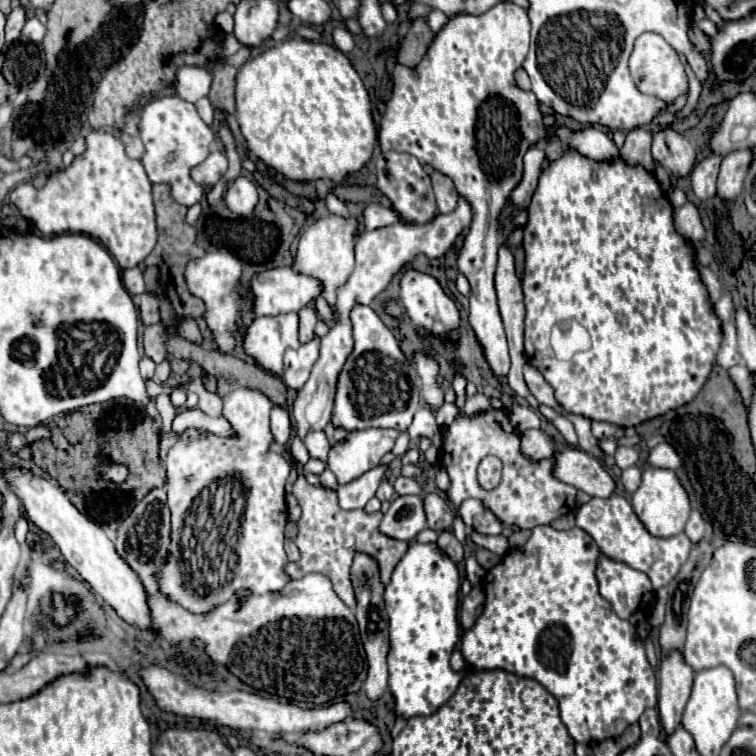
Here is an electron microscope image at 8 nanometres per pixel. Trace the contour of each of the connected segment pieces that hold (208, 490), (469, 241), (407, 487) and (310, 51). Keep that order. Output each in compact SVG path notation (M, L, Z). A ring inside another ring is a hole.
M236 387L224 403L224 417L236 429L234 437L216 437L214 433L206 433L206 437L200 437L200 439L182 439L168 451L168 457L166 457L166 463L164 463L164 467L166 467L164 487L166 487L166 493L168 493L168 507L170 507L170 513L172 513L172 543L168 547L168 559L164 561L164 565L160 567L160 573L158 573L158 587L160 587L162 595L172 599L174 603L180 603L180 607L184 607L186 611L202 615L202 613L212 611L212 607L218 607L220 603L226 603L238 591L252 591L252 593L258 593L258 595L268 595L268 593L280 591L290 581L288 573L284 571L284 567L288 563L286 551L284 551L284 525L288 521L288 511L286 511L286 501L284 501L284 483L290 475L290 463L286 459L268 457L268 447L274 443L272 433L270 433L270 409L272 409L272 403L260 391Z
M498 3L496 7L492 7L490 11L486 11L484 15L480 17L472 17L472 15L456 15L452 17L434 37L432 45L428 47L426 55L422 57L422 61L416 65L416 67L404 67L404 65L396 65L394 67L394 87L392 87L392 97L390 101L386 103L386 111L382 115L382 121L380 121L380 131L378 131L378 143L382 147L382 151L404 151L404 153L410 153L414 155L422 165L432 165L436 171L448 175L458 193L462 197L466 197L472 205L472 213L474 213L474 221L470 225L470 233L466 235L464 239L464 247L460 251L460 257L458 257L458 269L468 277L470 281L470 287L472 287L472 293L470 293L470 315L468 315L468 321L470 321L470 327L474 329L476 333L476 339L484 351L484 357L492 369L492 373L496 377L504 377L508 375L508 369L510 369L510 355L508 355L508 345L506 345L506 335L504 335L504 325L502 325L502 319L500 319L500 313L498 313L498 303L496 303L496 291L494 291L494 271L496 271L496 257L498 257L498 247L500 247L500 239L498 239L498 215L504 207L504 203L508 201L510 197L510 191L520 183L520 177L522 177L522 157L524 153L538 141L538 139L544 139L546 137L546 131L542 127L542 113L538 109L538 99L534 97L532 91L522 91L516 87L516 81L514 81L514 71L522 65L526 53L528 53L528 45L530 45L530 21L526 17L526 11L514 3Z
M398 477L398 479L394 479L392 485L394 485L394 491L398 495L414 495L414 493L420 493L422 491L422 485L416 483L410 477Z
M288 39L276 47L270 47L266 51L262 51L260 55L248 59L236 75L236 119L240 123L240 131L246 139L248 151L252 155L256 155L258 159L262 159L268 167L272 167L274 171L282 173L286 179L290 181L316 181L316 179L330 179L330 181L342 181L348 175L360 171L372 157L374 145L376 145L376 125L372 119L372 111L370 111L370 97L358 77L358 73L354 71L354 67L350 65L350 61L346 59L346 55L342 51L336 51L334 47L326 45L321 41L311 41L306 39Z

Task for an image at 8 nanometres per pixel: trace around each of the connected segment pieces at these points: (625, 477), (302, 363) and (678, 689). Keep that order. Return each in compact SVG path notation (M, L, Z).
M638 467L624 469L622 471L622 477L620 477L620 481L622 481L622 485L624 485L624 489L628 493L634 493L640 487L640 479L642 479L642 471Z
M314 337L306 345L300 345L298 349L288 349L284 353L282 381L286 387L296 389L296 391L300 391L300 387L304 387L306 379L310 377L312 365L318 359L318 347L320 347L320 339Z
M672 651L670 657L660 661L658 671L658 715L666 735L674 733L680 725L682 711L692 689L692 667L686 665L682 653Z

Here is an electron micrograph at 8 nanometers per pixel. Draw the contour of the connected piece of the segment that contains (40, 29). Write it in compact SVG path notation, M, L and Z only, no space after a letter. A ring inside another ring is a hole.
M30 15L28 21L26 21L26 25L22 27L22 35L28 37L30 41L34 41L34 43L42 43L42 39L46 35L46 27L34 15Z

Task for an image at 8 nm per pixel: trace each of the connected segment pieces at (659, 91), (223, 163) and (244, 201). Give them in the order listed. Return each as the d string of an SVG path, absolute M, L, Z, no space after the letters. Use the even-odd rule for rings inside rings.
M652 31L640 35L634 43L634 51L630 55L628 65L630 65L630 75L636 83L636 89L646 95L654 95L668 103L668 101L674 101L678 95L688 93L688 79L686 79L684 63L680 61L678 53L666 43L662 35L656 35Z
M214 149L208 155L208 159L204 159L204 163L192 167L192 179L196 179L196 183L200 183L204 189L208 189L224 177L226 169L228 169L228 159L224 157L224 153Z
M238 177L234 179L234 183L226 189L224 195L224 203L226 207L236 213L236 215L250 215L258 203L258 191L256 185L248 179L248 177Z

